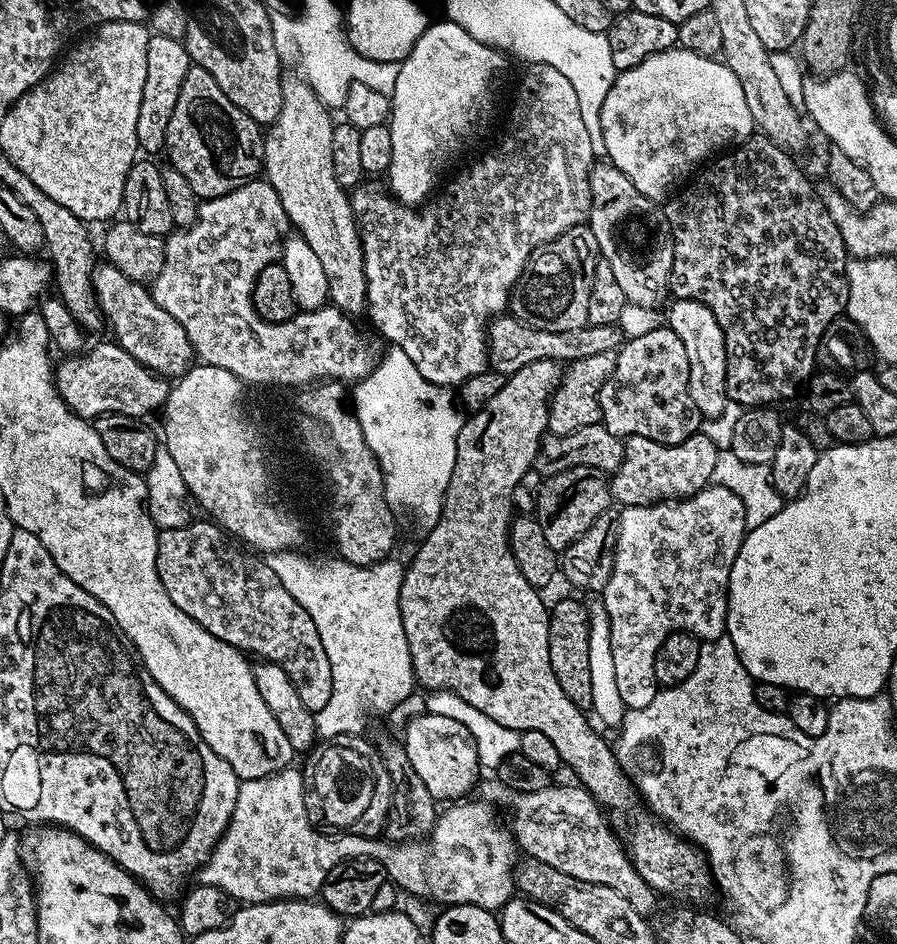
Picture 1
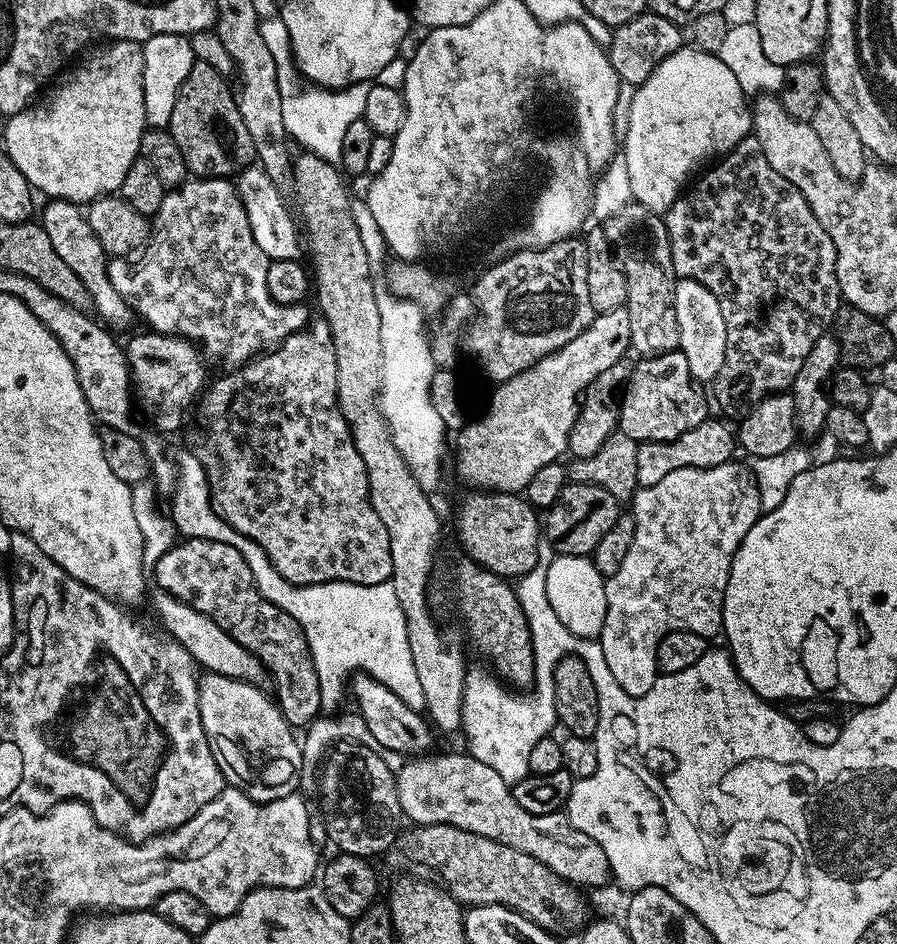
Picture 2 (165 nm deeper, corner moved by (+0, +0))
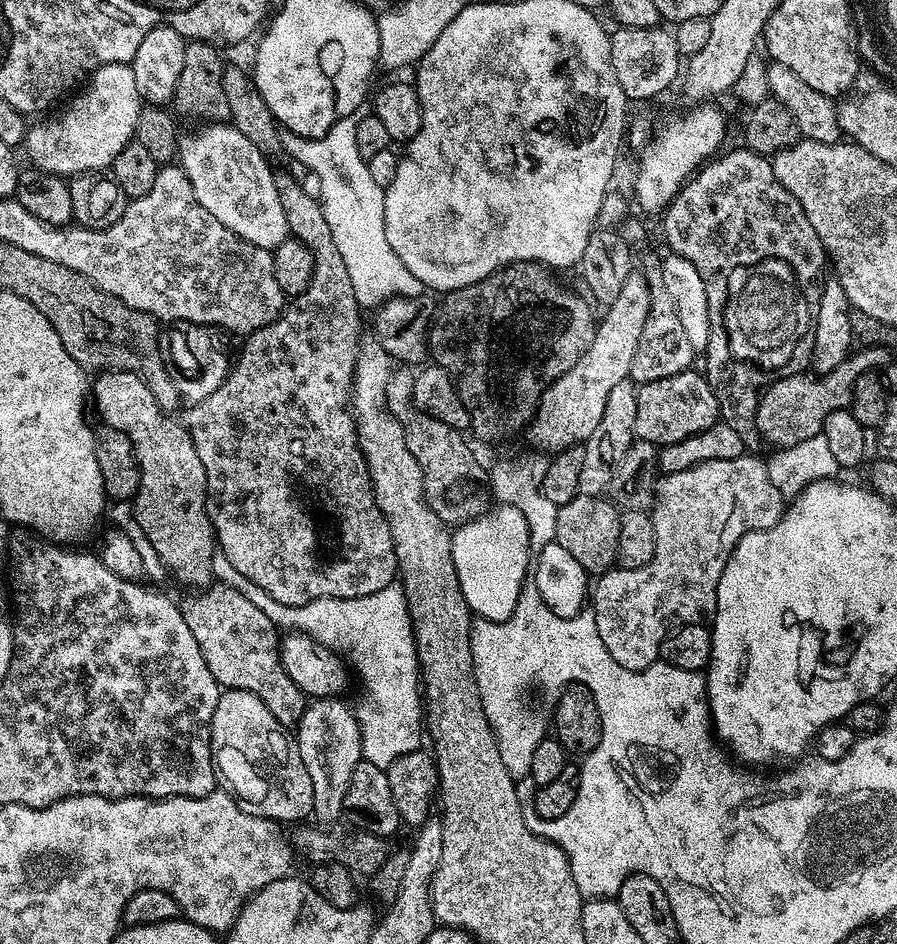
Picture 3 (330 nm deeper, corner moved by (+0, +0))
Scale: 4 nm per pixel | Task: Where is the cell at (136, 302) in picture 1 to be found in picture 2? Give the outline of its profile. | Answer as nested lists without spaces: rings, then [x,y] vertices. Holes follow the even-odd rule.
[[[49,199],[46,204],[48,205],[45,206],[44,213],[38,216],[38,223],[46,230],[46,238],[50,238],[50,243],[58,253],[58,258],[62,258],[62,262],[66,262],[66,266],[70,266],[70,270],[74,270],[74,274],[82,278],[82,286],[86,286],[92,299],[91,307],[96,308],[95,315],[109,329],[130,327],[132,320],[134,321],[134,310],[125,302],[122,294],[114,290],[110,282],[109,257],[104,251],[102,242],[94,238],[94,230],[90,230],[90,222],[85,209],[74,201]]]

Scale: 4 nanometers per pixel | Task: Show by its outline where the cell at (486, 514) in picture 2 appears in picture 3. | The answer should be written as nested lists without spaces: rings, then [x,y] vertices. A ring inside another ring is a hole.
[[[420,408],[406,412],[400,424],[406,446],[422,470],[423,496],[439,520],[448,526],[459,526],[486,513],[492,504],[490,476],[468,444],[468,438]]]

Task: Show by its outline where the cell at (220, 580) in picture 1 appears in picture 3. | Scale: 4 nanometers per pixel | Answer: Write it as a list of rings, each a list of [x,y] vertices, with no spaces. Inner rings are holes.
[[[219,582],[205,587],[199,594],[192,594],[188,601],[183,601],[182,611],[186,618],[186,626],[190,626],[190,634],[194,634],[194,642],[198,642],[198,650],[202,650],[202,658],[206,658],[206,666],[210,666],[210,674],[220,683],[221,689],[246,690],[262,700],[266,710],[278,718],[278,722],[286,729],[295,729],[300,723],[302,714],[306,707],[306,697],[294,682],[290,682],[290,674],[280,661],[280,650],[278,647],[277,625],[273,624],[246,594],[240,592],[239,587],[227,588]]]

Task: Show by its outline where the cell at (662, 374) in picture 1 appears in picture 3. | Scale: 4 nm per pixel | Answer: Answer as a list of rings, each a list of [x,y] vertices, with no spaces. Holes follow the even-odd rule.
[[[696,370],[670,374],[670,378],[639,385],[636,401],[635,435],[657,446],[682,442],[682,438],[690,438],[690,434],[698,434],[720,420],[720,403],[708,385],[708,377],[701,373],[699,376]]]

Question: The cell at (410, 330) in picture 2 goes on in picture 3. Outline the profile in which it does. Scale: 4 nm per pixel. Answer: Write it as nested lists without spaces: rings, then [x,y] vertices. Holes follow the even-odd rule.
[[[360,110],[346,114],[346,118],[339,120],[329,132],[317,140],[307,140],[287,130],[280,132],[280,138],[283,151],[287,155],[292,155],[302,167],[309,168],[320,179],[318,199],[326,214],[326,223],[330,226],[334,243],[338,245],[342,259],[346,261],[346,271],[350,273],[350,282],[354,285],[354,298],[360,303],[361,309],[376,310],[384,301],[394,296],[420,295],[422,286],[418,278],[414,278],[414,274],[406,270],[402,258],[394,254],[394,249],[390,247],[390,242],[386,238],[384,189],[379,188],[374,182],[374,177],[370,175],[368,169],[368,162],[362,158],[362,154],[358,154],[358,146],[354,139],[354,134],[358,130],[358,122],[362,122],[364,115],[365,113]]]

